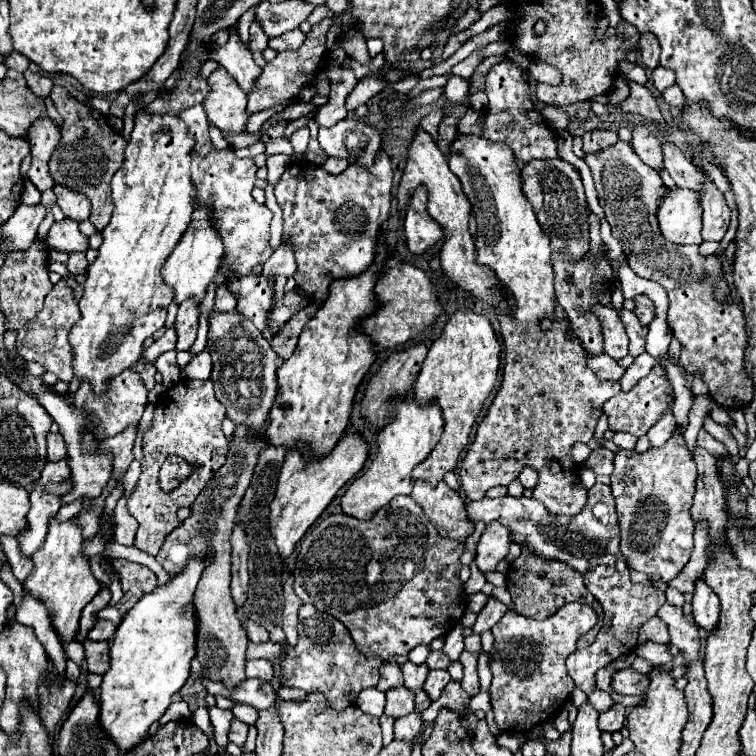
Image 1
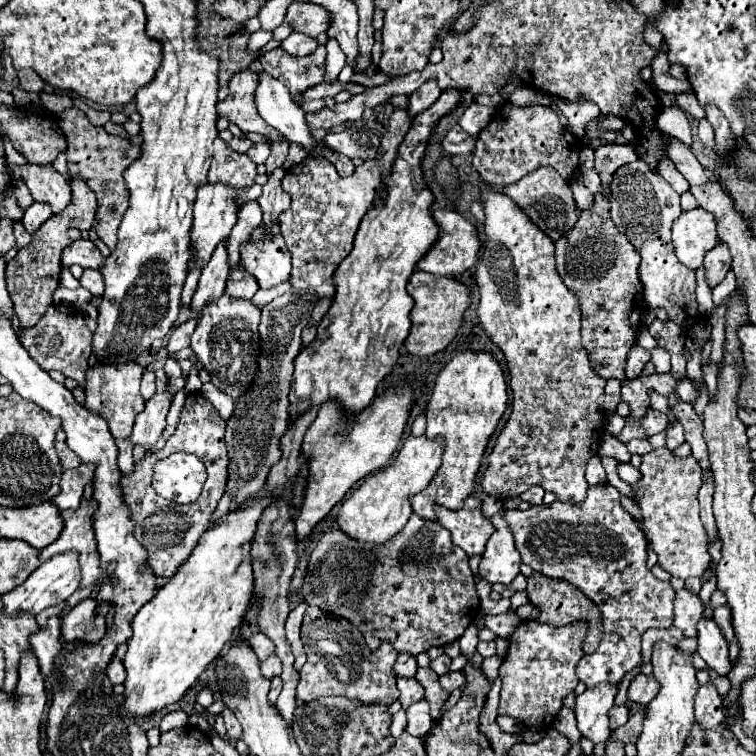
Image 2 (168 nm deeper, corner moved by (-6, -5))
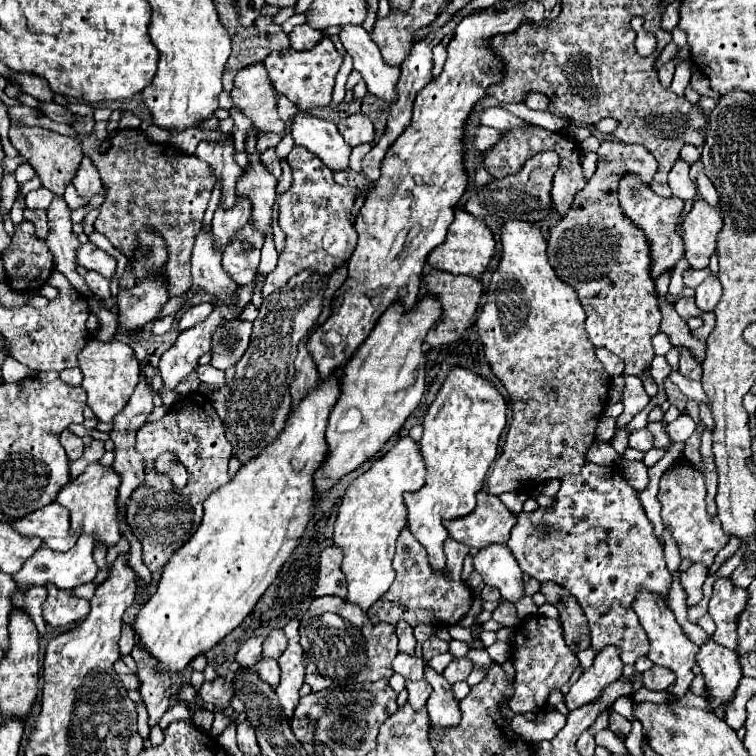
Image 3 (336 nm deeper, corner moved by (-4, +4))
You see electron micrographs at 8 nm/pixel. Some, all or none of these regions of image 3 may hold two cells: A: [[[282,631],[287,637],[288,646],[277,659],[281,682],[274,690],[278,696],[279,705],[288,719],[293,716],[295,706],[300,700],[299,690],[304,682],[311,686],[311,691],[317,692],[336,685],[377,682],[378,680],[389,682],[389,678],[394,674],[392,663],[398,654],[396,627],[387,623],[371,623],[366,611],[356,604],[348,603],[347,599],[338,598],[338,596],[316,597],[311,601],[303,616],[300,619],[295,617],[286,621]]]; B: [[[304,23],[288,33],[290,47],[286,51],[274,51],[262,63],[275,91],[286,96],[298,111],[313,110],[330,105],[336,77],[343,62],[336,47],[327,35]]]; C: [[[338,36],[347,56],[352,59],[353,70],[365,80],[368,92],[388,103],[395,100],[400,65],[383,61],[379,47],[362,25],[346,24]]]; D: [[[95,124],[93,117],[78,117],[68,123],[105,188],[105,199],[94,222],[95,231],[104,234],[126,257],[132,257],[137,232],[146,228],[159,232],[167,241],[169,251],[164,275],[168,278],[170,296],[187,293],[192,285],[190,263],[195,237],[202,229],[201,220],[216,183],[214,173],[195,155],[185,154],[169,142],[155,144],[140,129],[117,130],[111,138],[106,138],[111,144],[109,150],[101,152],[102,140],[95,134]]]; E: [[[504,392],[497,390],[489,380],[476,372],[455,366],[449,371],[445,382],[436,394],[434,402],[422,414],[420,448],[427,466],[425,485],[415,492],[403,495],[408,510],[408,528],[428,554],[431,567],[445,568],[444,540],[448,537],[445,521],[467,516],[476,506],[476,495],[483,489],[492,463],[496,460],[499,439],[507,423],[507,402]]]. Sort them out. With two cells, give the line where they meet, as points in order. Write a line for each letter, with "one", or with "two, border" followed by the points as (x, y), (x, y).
A: two, border (300, 619), (297, 631), (300, 646), (303, 650), (304, 681)
B: two, border (324, 35), (309, 49), (297, 50), (290, 47)
C: one
D: one
E: one

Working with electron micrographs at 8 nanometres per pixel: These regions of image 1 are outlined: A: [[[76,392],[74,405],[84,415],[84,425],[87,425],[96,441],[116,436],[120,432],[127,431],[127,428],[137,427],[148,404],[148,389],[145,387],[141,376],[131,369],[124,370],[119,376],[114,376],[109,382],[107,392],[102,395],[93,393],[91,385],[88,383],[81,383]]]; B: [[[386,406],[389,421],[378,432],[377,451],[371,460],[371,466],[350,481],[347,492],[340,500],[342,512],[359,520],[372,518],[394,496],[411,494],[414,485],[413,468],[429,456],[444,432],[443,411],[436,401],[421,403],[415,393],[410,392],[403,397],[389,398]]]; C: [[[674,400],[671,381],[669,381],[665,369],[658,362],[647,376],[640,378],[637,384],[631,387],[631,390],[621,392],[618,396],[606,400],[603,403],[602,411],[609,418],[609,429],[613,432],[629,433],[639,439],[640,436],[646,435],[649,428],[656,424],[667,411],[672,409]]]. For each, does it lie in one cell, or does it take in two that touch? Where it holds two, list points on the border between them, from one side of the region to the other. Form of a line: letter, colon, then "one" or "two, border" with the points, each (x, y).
A: one
B: one
C: one

